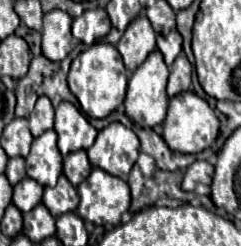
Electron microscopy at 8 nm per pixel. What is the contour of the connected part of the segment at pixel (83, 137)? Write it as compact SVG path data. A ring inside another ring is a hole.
M63 101L55 109L55 131L59 135L61 155L67 155L79 149L89 149L97 137L97 129L69 101Z

